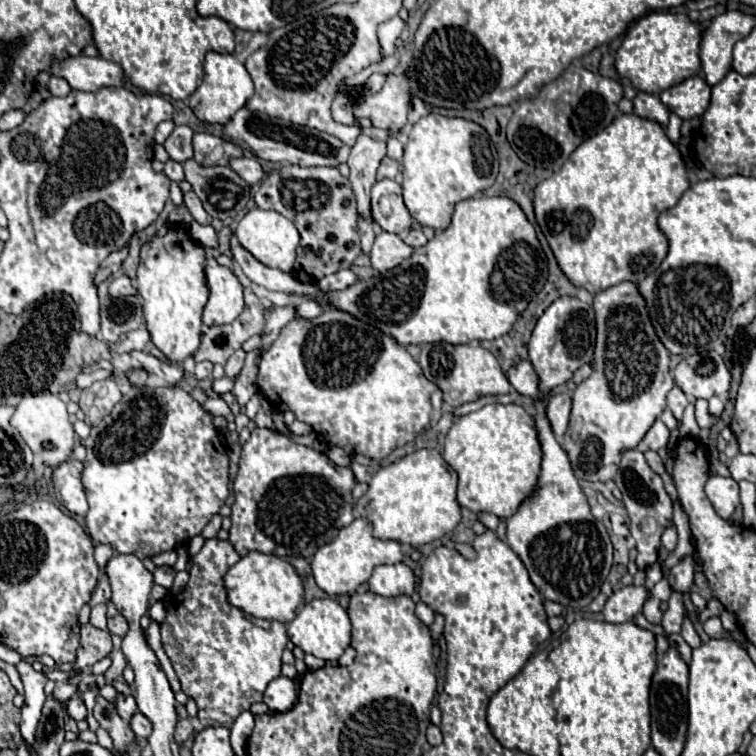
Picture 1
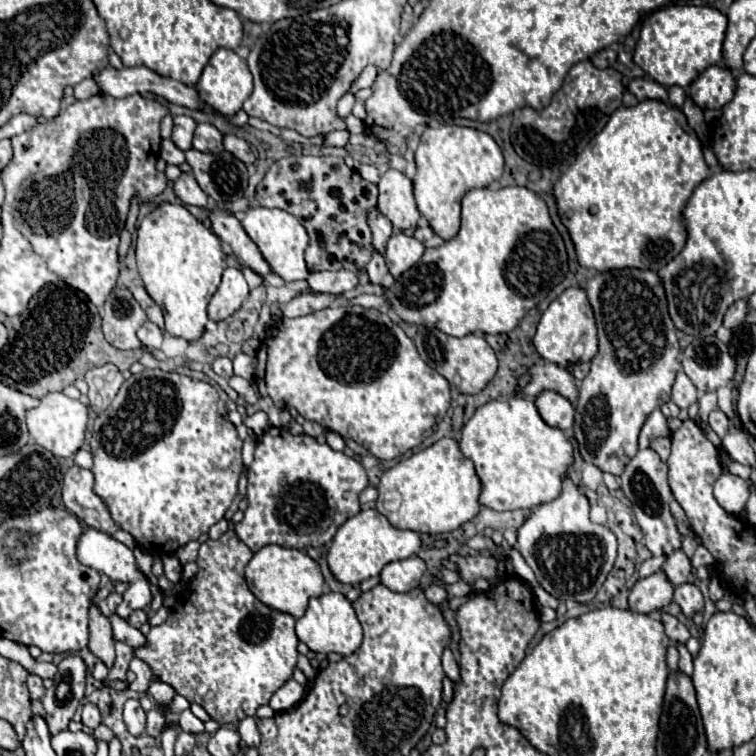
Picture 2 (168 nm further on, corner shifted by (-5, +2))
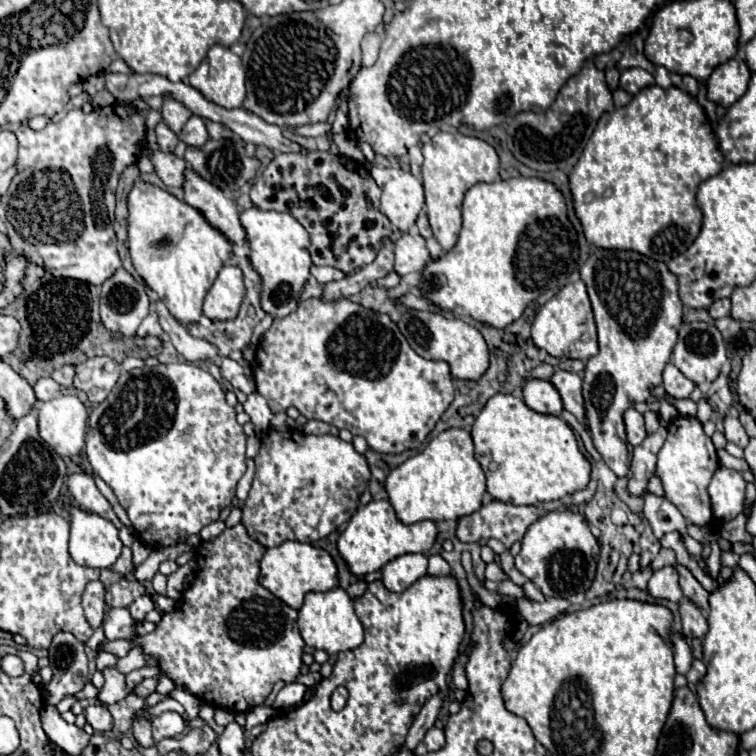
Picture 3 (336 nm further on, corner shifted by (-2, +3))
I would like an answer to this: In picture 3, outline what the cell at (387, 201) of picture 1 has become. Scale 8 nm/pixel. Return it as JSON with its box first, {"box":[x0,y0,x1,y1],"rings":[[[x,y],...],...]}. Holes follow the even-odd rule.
{"box":[370,166,424,232],"rings":[[[374,166],[370,174],[382,189],[380,212],[392,222],[394,228],[408,232],[424,208],[422,182],[402,168]]]}

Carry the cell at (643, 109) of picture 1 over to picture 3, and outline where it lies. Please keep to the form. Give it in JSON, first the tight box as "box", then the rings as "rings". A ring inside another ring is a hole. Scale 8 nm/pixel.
{"box":[620,68,654,94],"rings":[[[642,68],[624,70],[620,76],[620,88],[626,90],[628,94],[638,94],[642,88],[652,86],[652,84],[654,84],[654,76]]]}

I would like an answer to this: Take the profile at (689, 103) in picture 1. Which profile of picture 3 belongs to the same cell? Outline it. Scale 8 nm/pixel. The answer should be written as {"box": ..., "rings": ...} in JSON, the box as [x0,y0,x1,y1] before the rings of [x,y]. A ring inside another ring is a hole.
{"box":[706,58,750,108],"rings":[[[732,58],[714,68],[710,78],[706,80],[706,96],[710,102],[728,108],[734,104],[748,88],[750,70],[744,60]]]}

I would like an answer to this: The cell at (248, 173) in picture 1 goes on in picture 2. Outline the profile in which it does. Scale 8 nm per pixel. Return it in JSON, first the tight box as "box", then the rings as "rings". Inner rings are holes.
{"box":[223,133,255,165],"rings":[[[225,133],[225,135],[223,135],[223,147],[225,147],[229,153],[233,153],[235,157],[239,157],[245,165],[251,165],[251,163],[255,161],[255,155],[251,153],[247,141],[241,139],[241,137],[237,137],[237,135]]]}

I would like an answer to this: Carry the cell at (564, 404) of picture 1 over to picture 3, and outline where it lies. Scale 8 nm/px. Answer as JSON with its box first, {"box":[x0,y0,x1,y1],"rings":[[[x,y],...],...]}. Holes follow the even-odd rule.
{"box":[524,378,564,416],"rings":[[[530,378],[524,384],[524,402],[540,414],[550,414],[550,416],[560,416],[564,406],[558,390],[552,386],[548,380],[536,380]]]}

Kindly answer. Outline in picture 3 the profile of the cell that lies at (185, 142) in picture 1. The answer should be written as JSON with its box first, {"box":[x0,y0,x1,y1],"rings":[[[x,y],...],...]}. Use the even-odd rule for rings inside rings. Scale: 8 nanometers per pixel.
{"box":[160,96,192,134],"rings":[[[164,96],[164,106],[162,106],[160,112],[162,112],[164,122],[170,126],[170,130],[172,130],[174,134],[180,134],[180,130],[184,128],[184,124],[186,124],[186,122],[190,120],[190,116],[192,116],[192,112],[190,112],[184,104],[172,100],[170,96]]]}

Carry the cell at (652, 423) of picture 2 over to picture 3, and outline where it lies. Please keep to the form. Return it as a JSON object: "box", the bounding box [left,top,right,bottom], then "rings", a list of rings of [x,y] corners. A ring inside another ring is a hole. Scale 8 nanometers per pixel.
{"box":[624,408,646,446],"rings":[[[630,408],[624,414],[624,422],[626,422],[626,434],[628,434],[628,442],[632,446],[642,444],[642,440],[646,438],[646,428],[644,428],[644,414],[640,414],[638,410]]]}

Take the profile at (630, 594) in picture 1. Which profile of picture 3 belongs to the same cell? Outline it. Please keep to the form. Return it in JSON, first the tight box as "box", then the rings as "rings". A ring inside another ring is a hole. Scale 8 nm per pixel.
{"box":[646,566,684,602],"rings":[[[664,566],[662,570],[656,570],[652,574],[652,578],[648,580],[646,592],[652,598],[670,600],[670,602],[680,602],[684,598],[682,590],[678,586],[678,574],[676,574],[674,566]]]}

